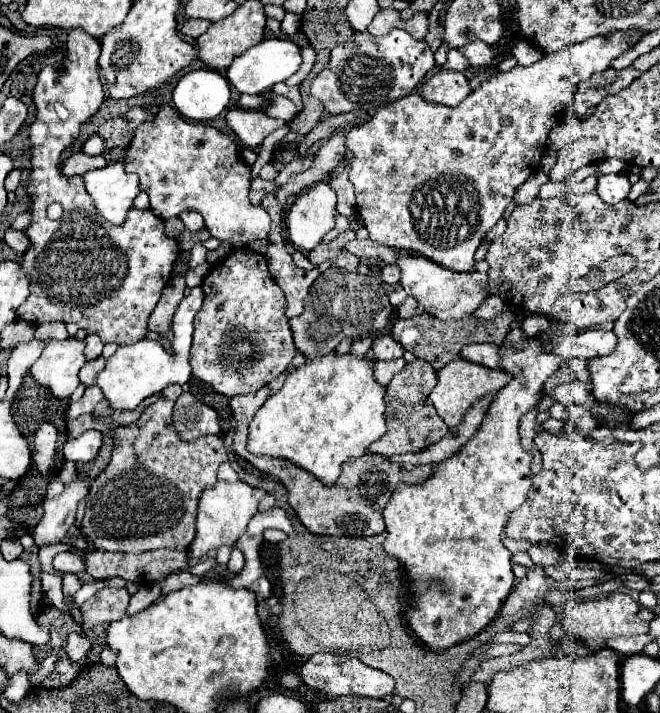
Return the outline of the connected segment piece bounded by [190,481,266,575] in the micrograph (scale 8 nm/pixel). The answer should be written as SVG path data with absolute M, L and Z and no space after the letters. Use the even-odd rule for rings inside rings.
M218 481L212 489L206 489L204 495L200 497L200 513L198 513L198 523L196 523L196 537L194 543L190 547L190 555L200 559L202 555L206 555L210 549L218 549L222 545L232 547L230 559L227 568L230 573L237 575L242 571L244 565L244 555L236 546L236 541L242 537L242 533L246 531L248 521L258 513L258 503L262 501L262 497L266 495L264 489L254 489L248 483L236 481L236 483L226 483L226 481Z

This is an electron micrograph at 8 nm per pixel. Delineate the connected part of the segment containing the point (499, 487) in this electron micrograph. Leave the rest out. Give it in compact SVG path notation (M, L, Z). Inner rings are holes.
M528 337L526 347L522 349L514 349L512 343L504 341L500 345L500 364L514 377L494 397L488 417L484 419L480 429L462 447L460 455L438 463L436 473L428 481L420 485L400 483L384 509L388 535L382 547L392 559L400 563L410 579L412 603L406 609L408 625L432 651L448 649L460 641L478 635L498 615L500 607L504 605L508 593L514 587L514 573L510 561L512 555L502 545L502 533L508 515L524 503L526 493L532 485L532 457L520 447L518 423L520 417L538 403L538 395L542 393L546 379L560 367L560 363L560 357L542 351L542 343L538 337Z

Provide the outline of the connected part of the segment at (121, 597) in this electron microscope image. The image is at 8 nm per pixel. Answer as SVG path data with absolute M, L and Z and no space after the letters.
M106 587L98 595L90 597L82 607L82 629L88 631L94 625L104 625L116 619L122 619L126 615L130 595L126 589L112 589Z

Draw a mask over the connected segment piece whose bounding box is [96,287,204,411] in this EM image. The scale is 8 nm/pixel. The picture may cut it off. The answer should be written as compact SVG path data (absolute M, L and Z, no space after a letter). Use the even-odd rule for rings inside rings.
M192 287L190 295L182 299L182 303L176 307L174 313L174 339L170 347L162 347L158 341L138 341L134 345L120 347L106 363L106 367L96 375L96 385L102 389L104 397L108 399L112 409L132 411L136 409L146 397L160 393L166 385L184 385L190 379L190 367L188 367L188 355L192 345L192 321L194 315L200 311L204 299L202 287Z

